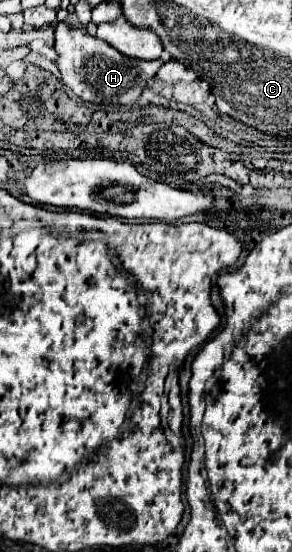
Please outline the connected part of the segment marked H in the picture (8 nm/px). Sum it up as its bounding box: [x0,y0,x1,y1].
[56,22,164,106]

